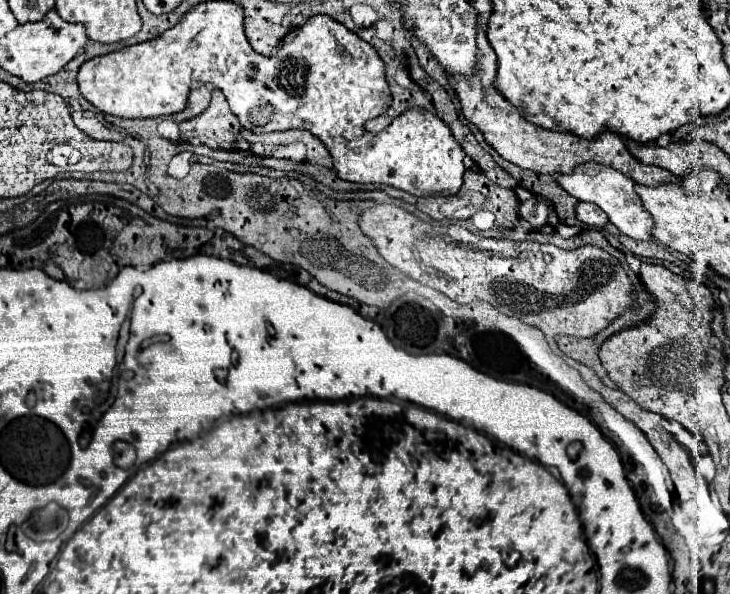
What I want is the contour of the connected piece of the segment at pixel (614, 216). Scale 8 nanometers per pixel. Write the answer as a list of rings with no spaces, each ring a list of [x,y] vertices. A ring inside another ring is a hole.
[[[580,165],[574,173],[556,175],[556,179],[558,179],[558,185],[562,189],[566,189],[578,201],[590,201],[590,203],[598,205],[608,215],[610,223],[614,223],[620,229],[620,233],[624,233],[636,241],[652,239],[654,221],[642,209],[642,201],[634,191],[634,181],[630,177],[626,177],[624,173],[618,173],[616,169],[612,169],[608,165]]]

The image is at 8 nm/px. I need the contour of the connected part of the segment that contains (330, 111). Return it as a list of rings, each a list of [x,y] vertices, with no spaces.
[[[204,1],[200,3],[198,7],[190,9],[178,25],[174,25],[172,29],[164,31],[160,37],[156,39],[150,39],[146,43],[138,43],[138,45],[132,45],[132,47],[124,47],[120,51],[114,51],[114,53],[108,53],[108,55],[100,55],[100,57],[92,57],[90,61],[82,63],[80,71],[78,71],[78,85],[80,85],[80,93],[84,95],[84,99],[88,99],[98,111],[102,113],[108,113],[108,115],[116,115],[116,117],[162,117],[162,115],[174,115],[174,113],[180,113],[186,103],[188,103],[188,93],[190,93],[190,83],[192,81],[202,81],[202,83],[212,83],[214,87],[222,89],[226,99],[228,99],[228,105],[232,109],[232,113],[240,119],[240,123],[254,131],[254,133],[272,133],[272,131],[286,131],[286,129],[306,129],[310,133],[314,133],[330,151],[332,159],[334,159],[334,169],[338,173],[338,177],[342,177],[344,181],[352,181],[352,183],[382,183],[382,185],[392,185],[396,189],[402,189],[402,191],[408,191],[412,195],[444,195],[444,197],[450,197],[454,193],[458,193],[458,189],[462,187],[462,175],[464,175],[464,151],[462,147],[456,143],[456,139],[452,137],[448,125],[438,119],[436,115],[430,115],[430,113],[424,113],[422,109],[410,109],[406,111],[402,117],[394,119],[392,121],[392,129],[384,129],[382,133],[378,135],[372,135],[372,141],[370,137],[366,137],[366,129],[364,129],[364,123],[368,119],[374,119],[376,115],[384,113],[384,109],[380,111],[380,105],[378,103],[384,103],[384,93],[388,97],[388,85],[386,85],[386,79],[384,79],[384,63],[382,59],[378,57],[378,53],[374,51],[374,47],[370,43],[366,43],[364,39],[360,39],[356,33],[352,33],[350,29],[346,29],[342,23],[334,21],[332,17],[328,15],[318,15],[318,17],[310,17],[310,21],[306,21],[298,31],[296,31],[296,37],[294,41],[286,43],[282,47],[282,53],[276,53],[274,57],[262,57],[258,55],[246,35],[244,35],[244,27],[242,27],[242,21],[244,21],[244,11],[240,5],[236,3],[230,3],[230,1]]]

